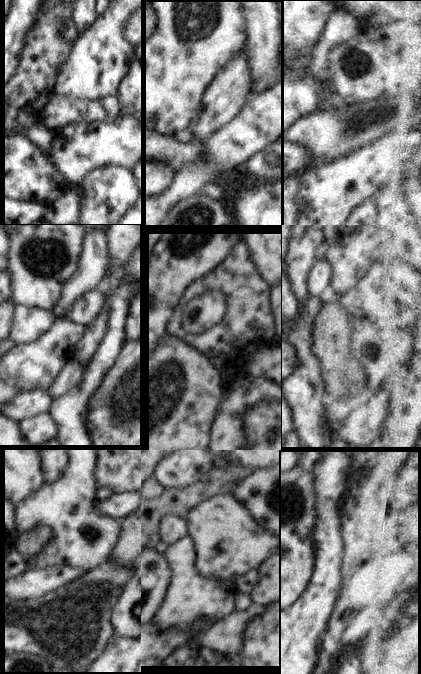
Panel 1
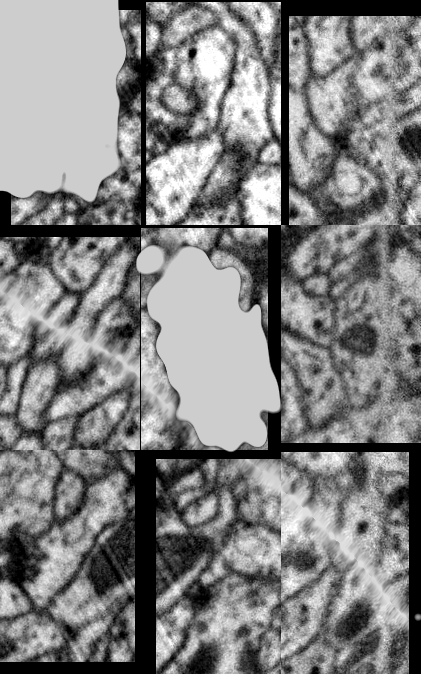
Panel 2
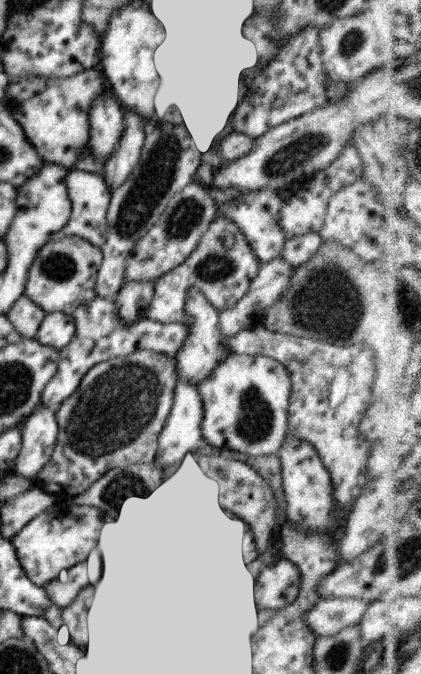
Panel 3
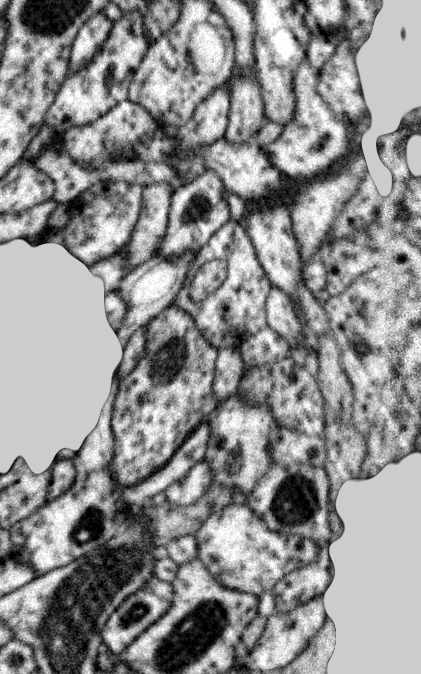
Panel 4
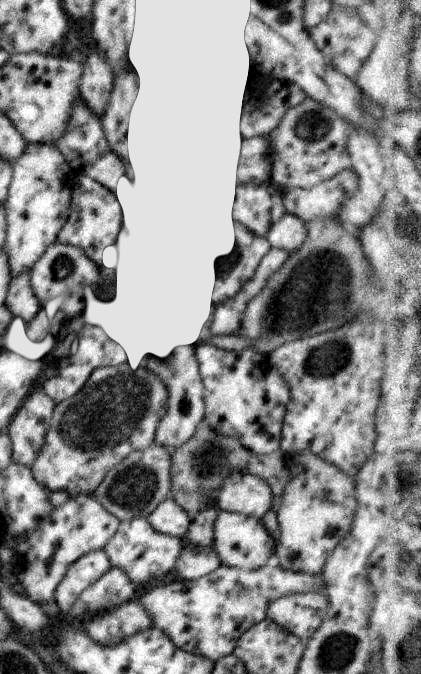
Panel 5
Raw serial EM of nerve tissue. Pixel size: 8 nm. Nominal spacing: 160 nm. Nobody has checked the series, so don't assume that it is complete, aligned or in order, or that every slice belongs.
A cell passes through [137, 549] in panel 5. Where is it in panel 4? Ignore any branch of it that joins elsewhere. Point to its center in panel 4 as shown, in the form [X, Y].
[141, 609]

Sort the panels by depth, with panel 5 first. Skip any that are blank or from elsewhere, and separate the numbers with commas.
5, 3, 1, 4, 2

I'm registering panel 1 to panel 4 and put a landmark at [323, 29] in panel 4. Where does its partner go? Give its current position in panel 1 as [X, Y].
[343, 28]

